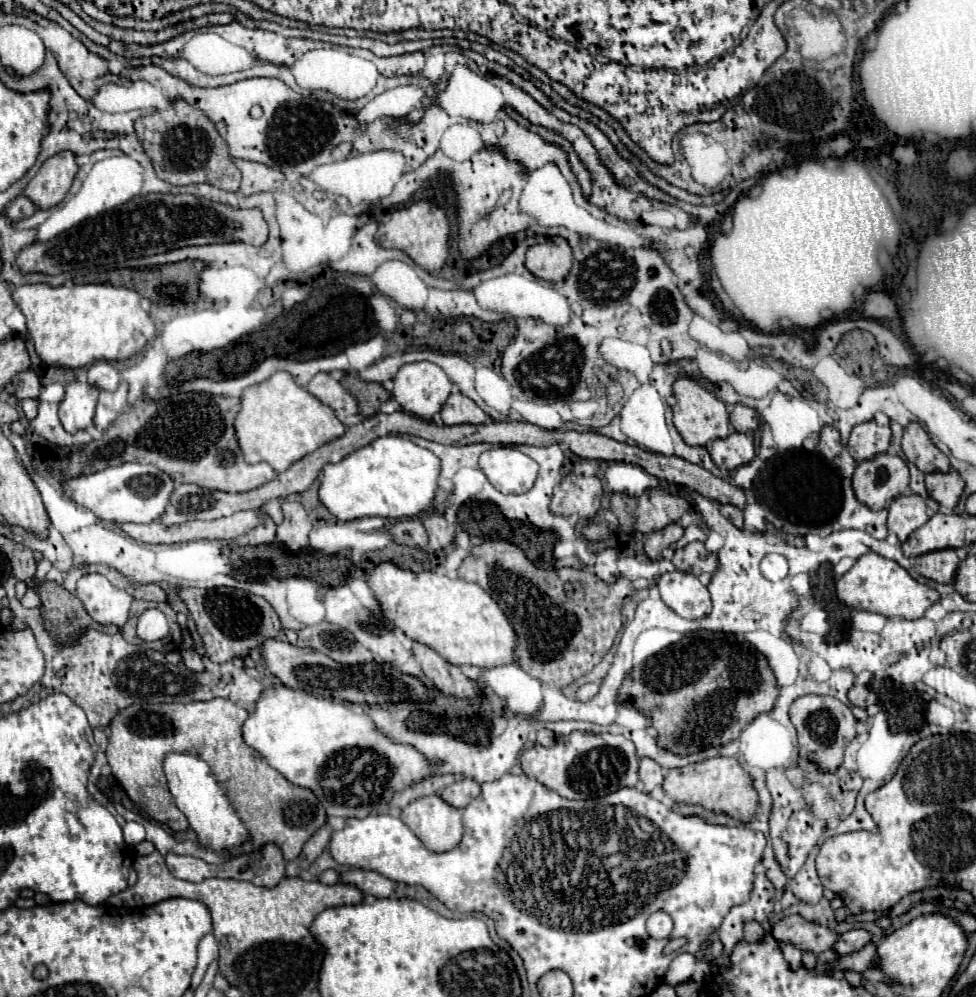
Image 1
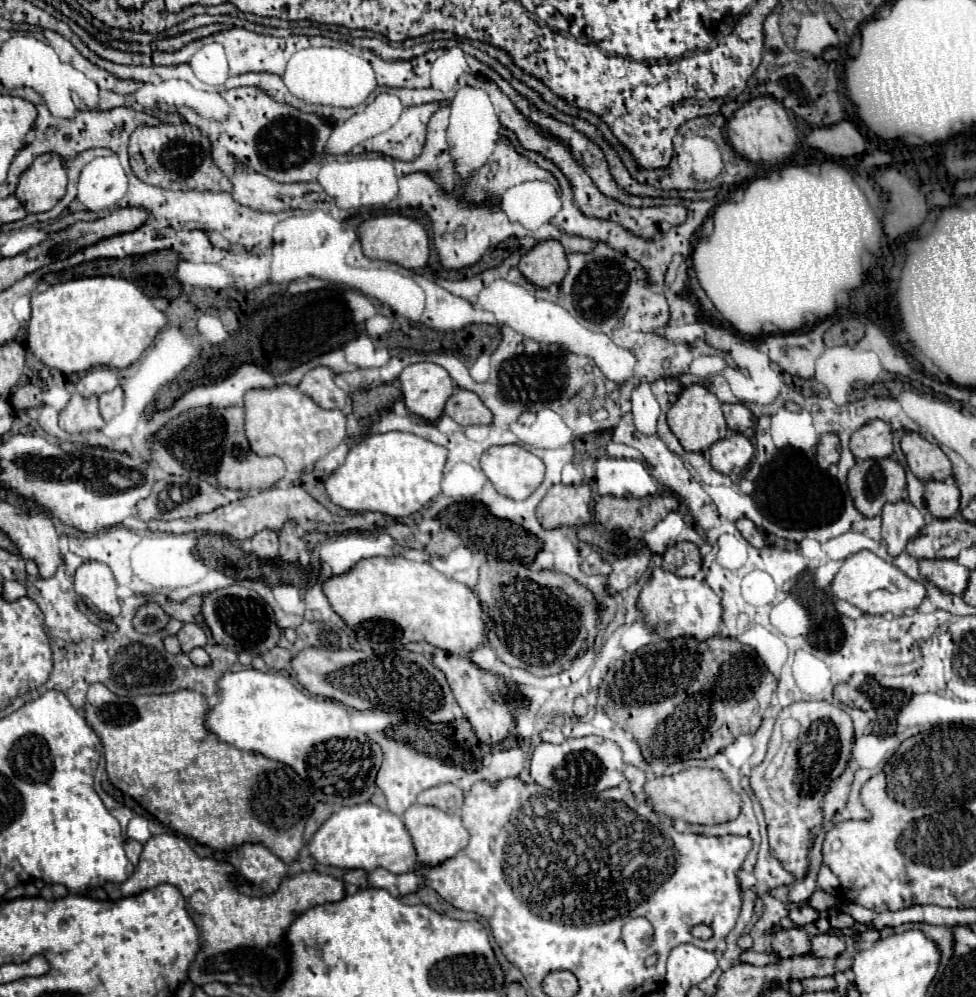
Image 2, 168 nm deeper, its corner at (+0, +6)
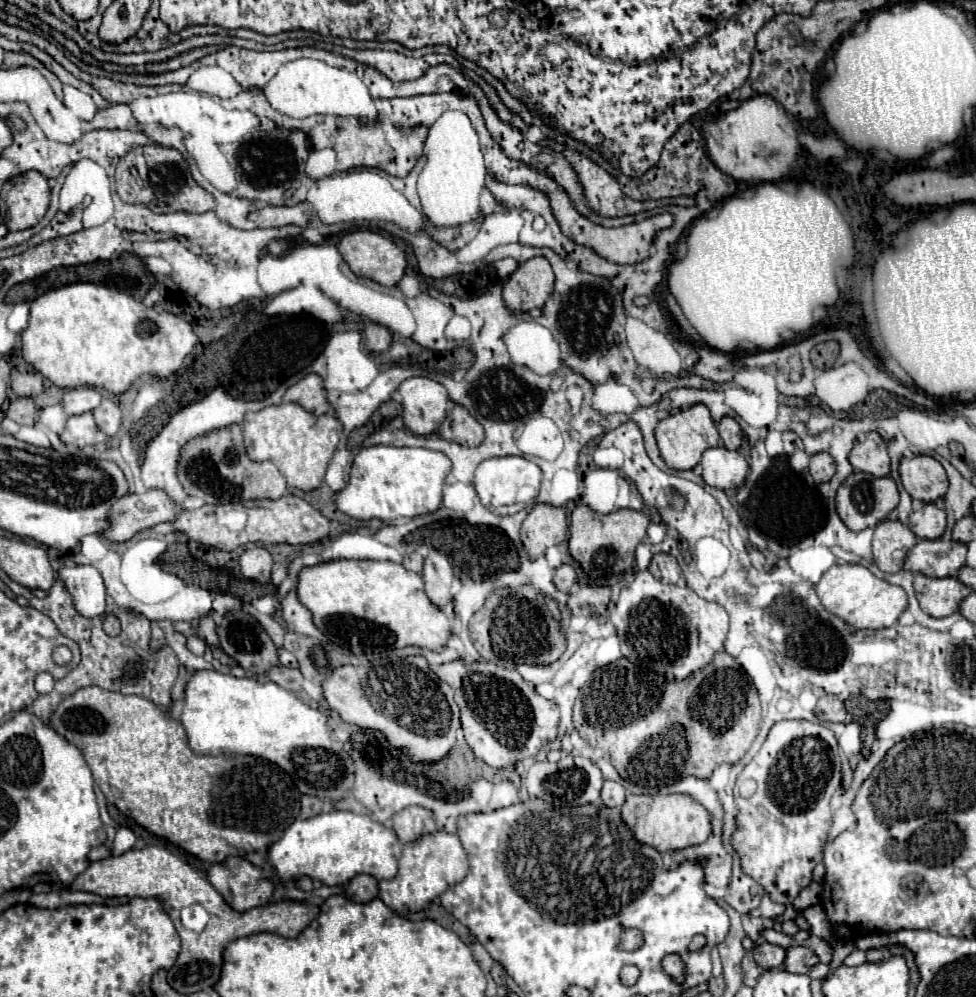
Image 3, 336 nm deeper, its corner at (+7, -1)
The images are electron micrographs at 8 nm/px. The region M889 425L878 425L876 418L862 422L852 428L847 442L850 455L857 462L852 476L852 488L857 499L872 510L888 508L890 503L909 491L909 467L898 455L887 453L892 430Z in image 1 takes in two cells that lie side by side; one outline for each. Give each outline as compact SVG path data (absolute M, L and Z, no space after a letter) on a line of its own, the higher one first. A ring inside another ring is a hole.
M876 418L862 422L852 428L847 442L850 455L856 462L871 459L887 451L892 438L889 425L878 425Z
M884 452L874 455L871 459L857 462L852 476L852 488L857 499L872 510L888 508L890 503L909 491L909 467L898 455Z

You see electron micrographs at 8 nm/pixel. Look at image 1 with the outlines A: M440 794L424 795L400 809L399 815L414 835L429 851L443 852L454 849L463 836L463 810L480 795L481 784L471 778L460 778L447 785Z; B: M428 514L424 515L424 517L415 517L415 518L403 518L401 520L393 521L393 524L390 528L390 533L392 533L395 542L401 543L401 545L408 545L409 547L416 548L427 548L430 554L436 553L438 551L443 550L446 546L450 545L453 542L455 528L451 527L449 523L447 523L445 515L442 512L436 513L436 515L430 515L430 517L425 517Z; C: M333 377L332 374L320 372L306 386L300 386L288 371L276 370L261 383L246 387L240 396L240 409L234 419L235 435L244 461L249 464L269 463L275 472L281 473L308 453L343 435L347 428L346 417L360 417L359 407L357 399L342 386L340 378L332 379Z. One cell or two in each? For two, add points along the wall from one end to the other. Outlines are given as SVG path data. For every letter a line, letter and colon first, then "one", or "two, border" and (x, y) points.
A: two, border (440, 793), (440, 796), (446, 802), (461, 811)
B: two, border (422, 517), (422, 524), (428, 538), (426, 547)
C: two, border (306, 386), (310, 392), (327, 404), (334, 411), (334, 414), (345, 423)

